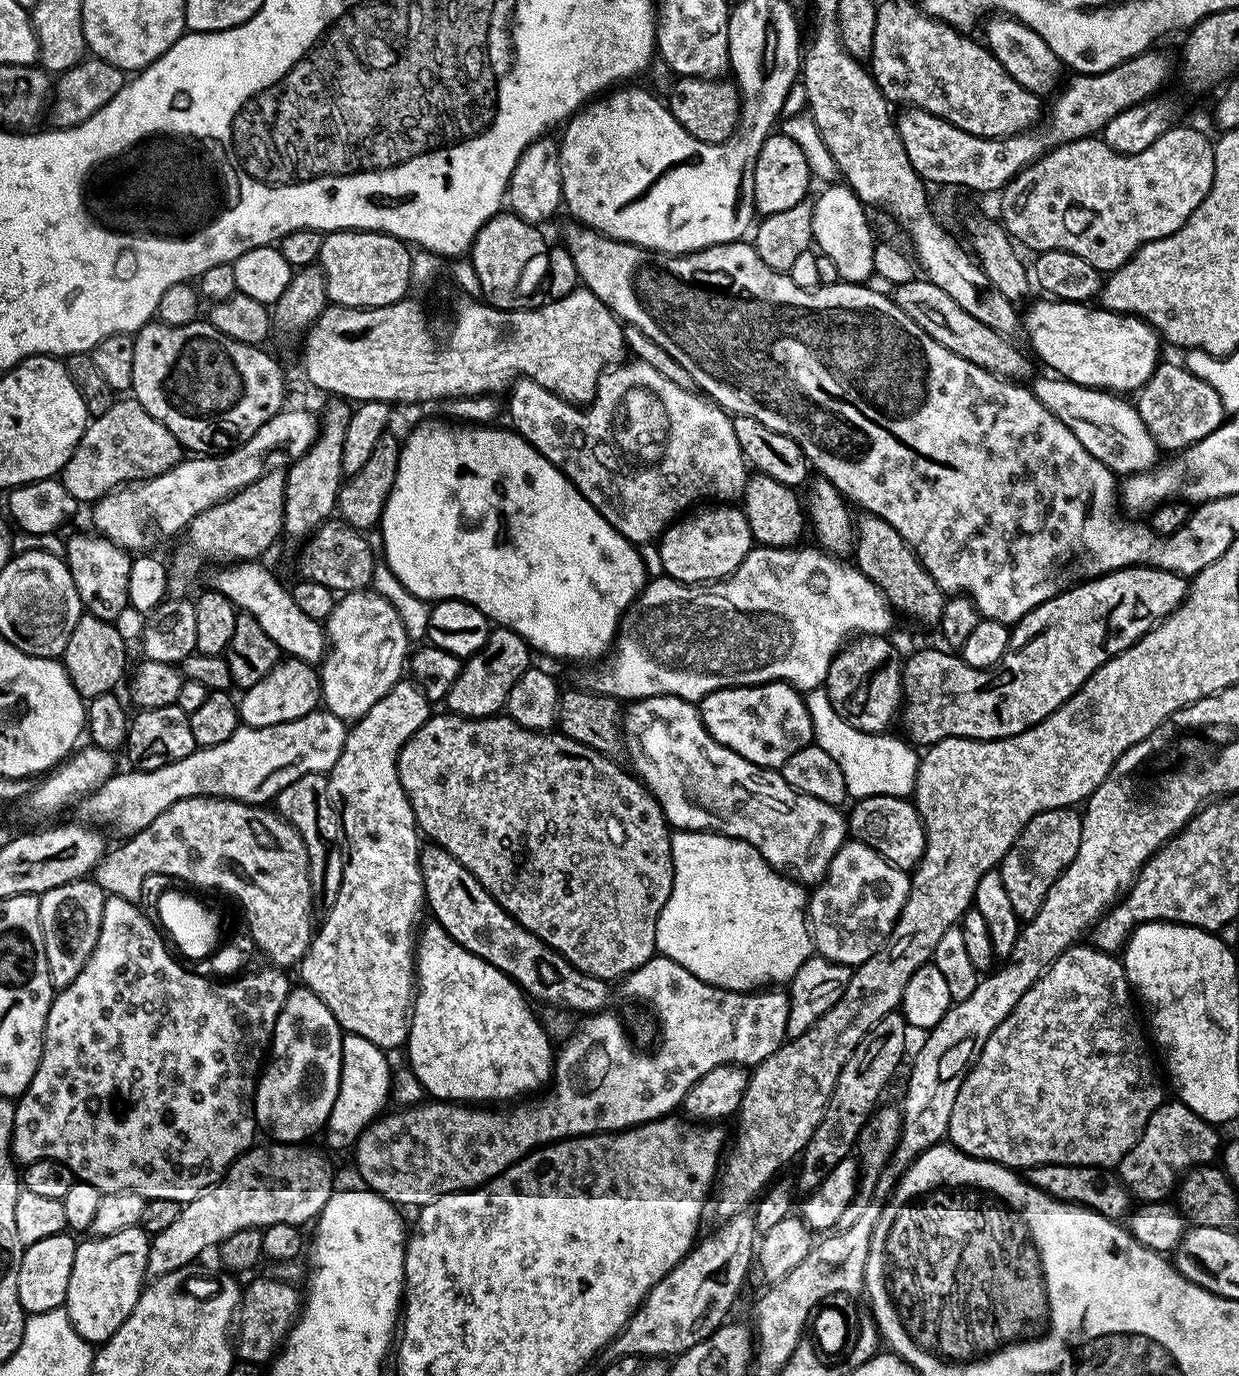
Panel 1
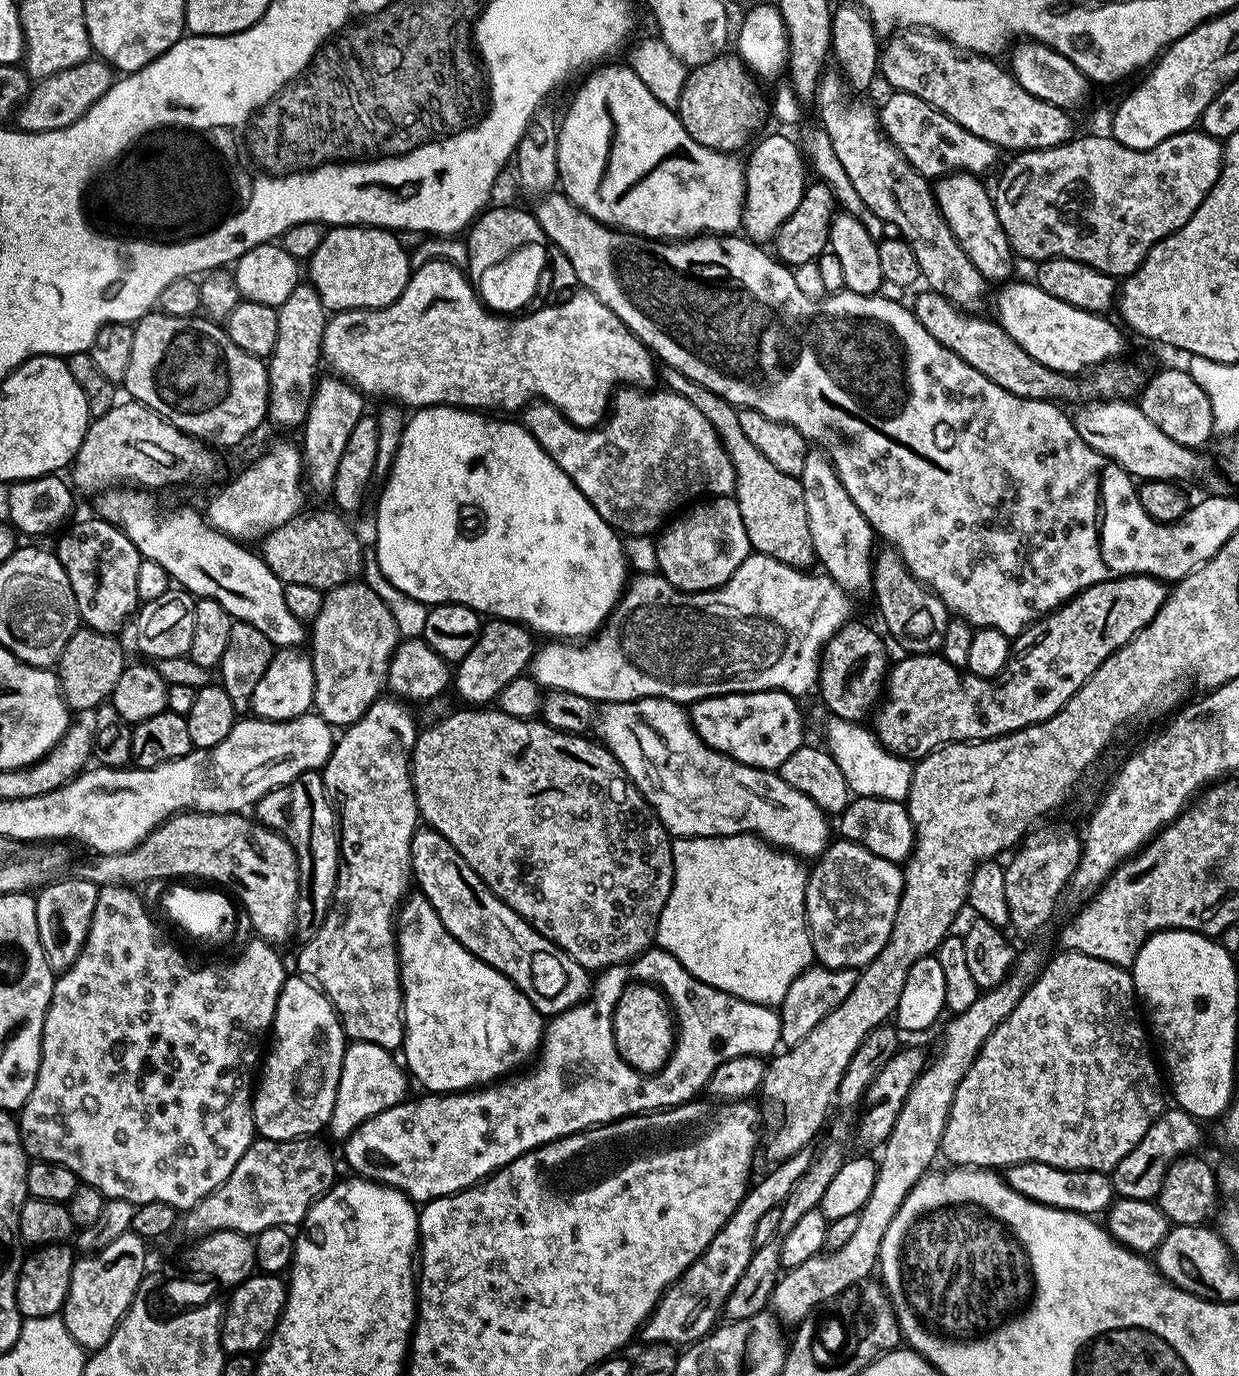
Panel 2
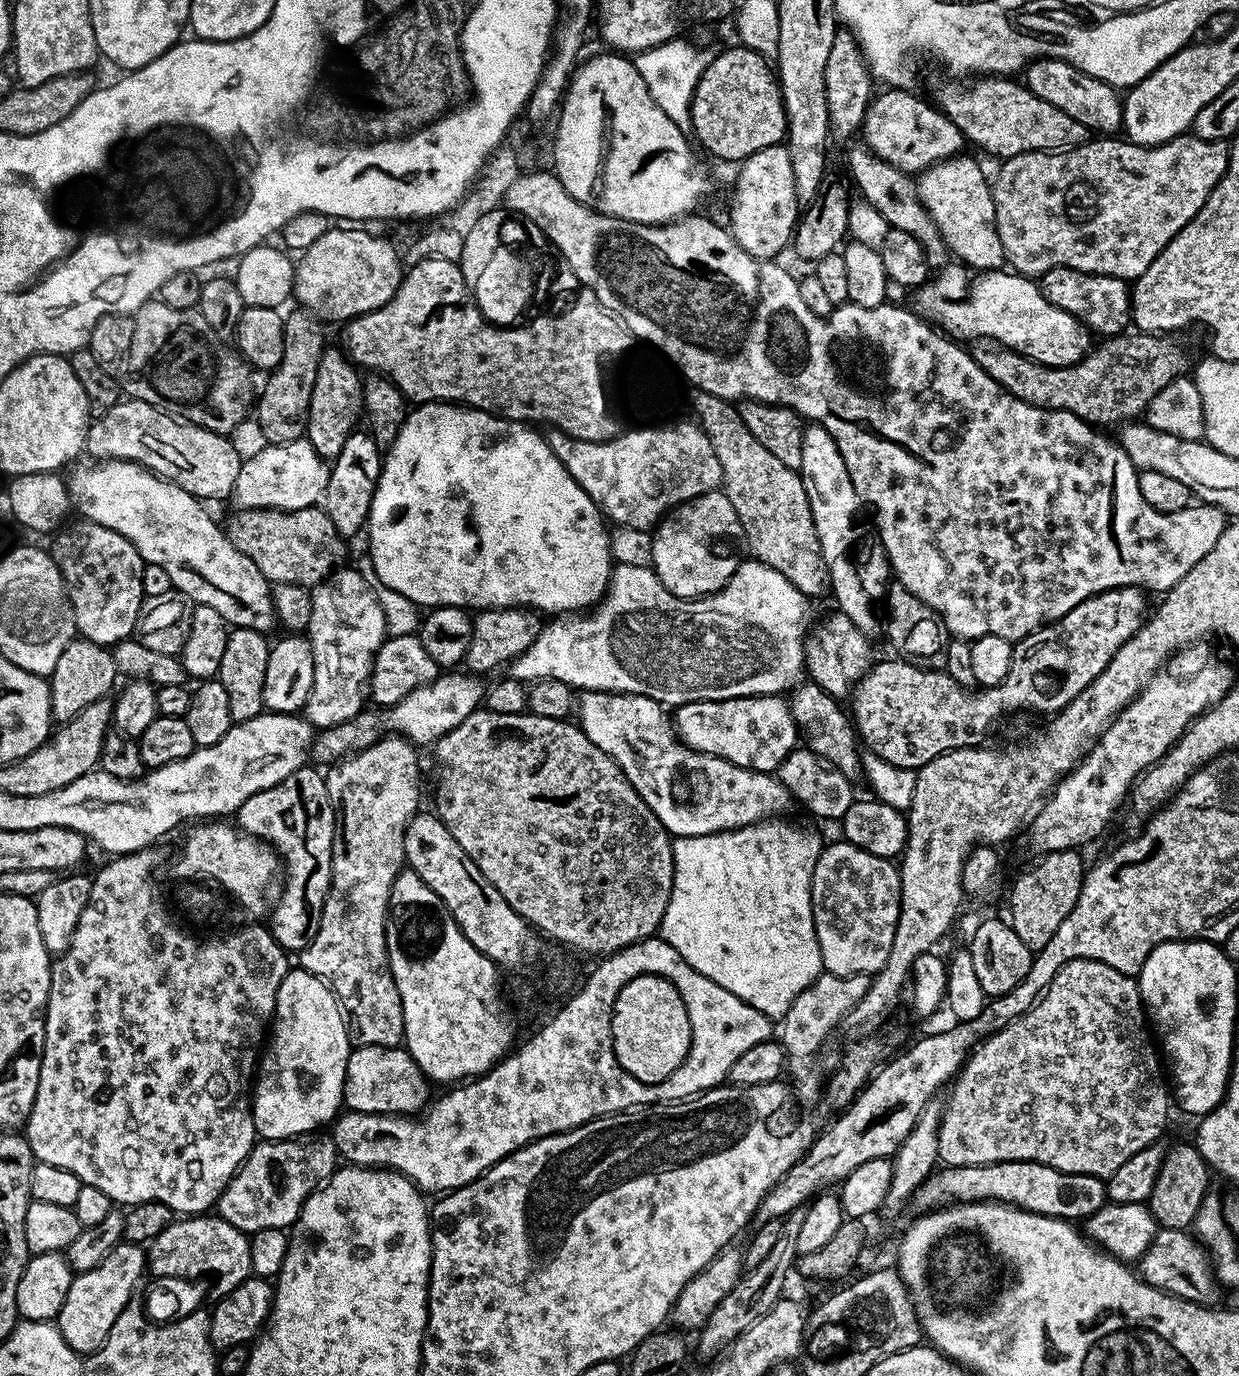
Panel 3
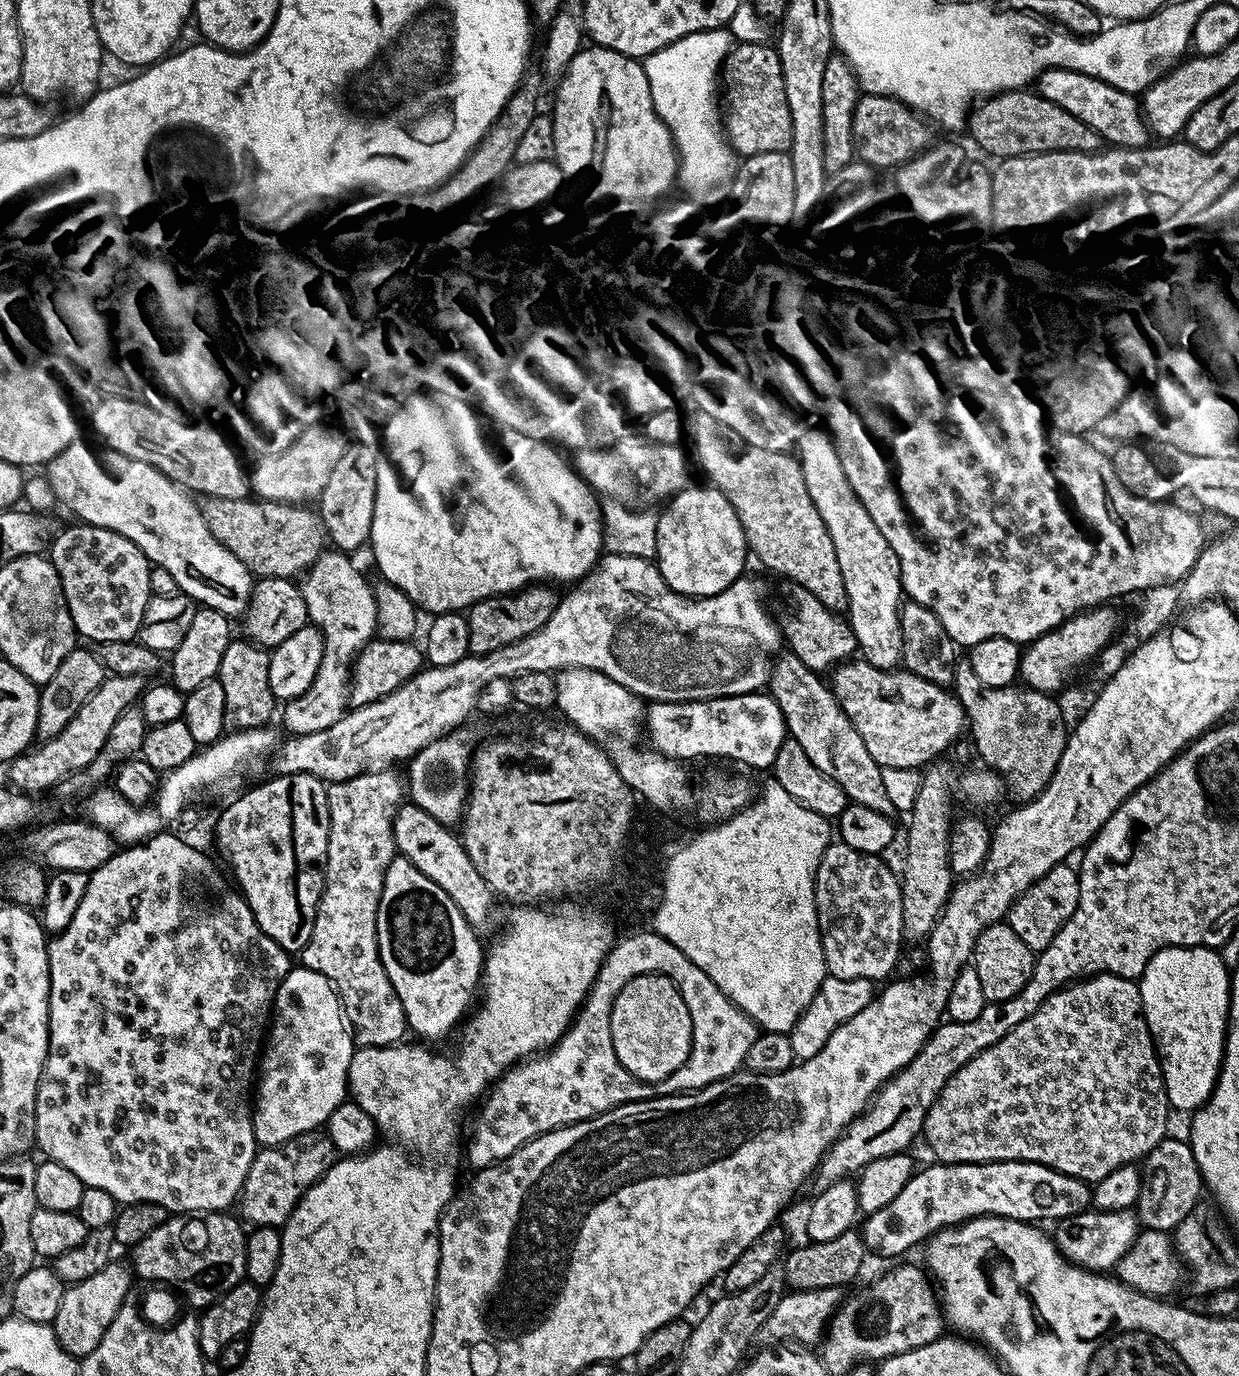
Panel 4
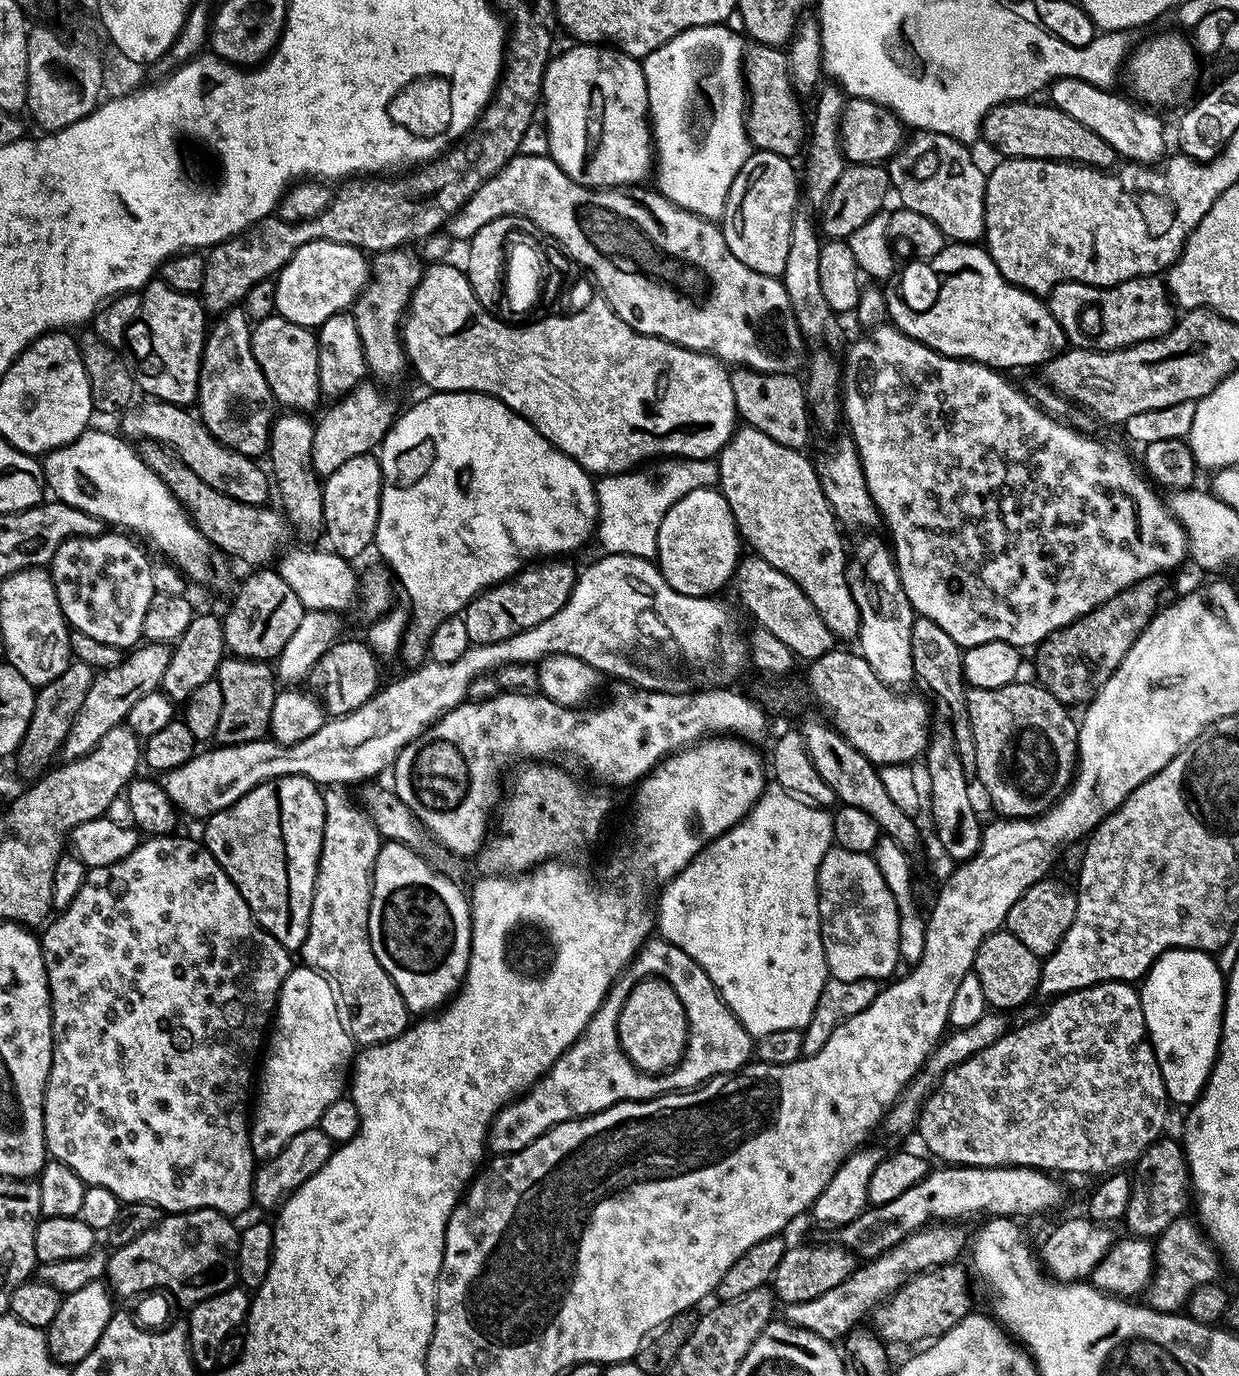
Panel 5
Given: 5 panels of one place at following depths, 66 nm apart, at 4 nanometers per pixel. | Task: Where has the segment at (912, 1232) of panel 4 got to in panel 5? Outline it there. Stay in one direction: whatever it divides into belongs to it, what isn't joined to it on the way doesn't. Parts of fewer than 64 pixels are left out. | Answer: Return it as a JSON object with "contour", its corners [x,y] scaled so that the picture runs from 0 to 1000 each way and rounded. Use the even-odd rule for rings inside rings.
{"contour":[[[759,847],[759,850],[750,851],[731,868],[725,868],[722,874],[708,875],[698,878],[697,882],[689,888],[677,893],[677,903],[685,910],[694,914],[706,914],[713,910],[718,910],[722,904],[728,903],[734,897],[743,892],[751,890],[753,888],[778,888],[780,884],[788,884],[795,881],[797,885],[820,885],[823,884],[836,884],[839,881],[846,881],[852,878],[859,872],[859,863],[855,860],[851,854],[847,853],[839,849],[782,849],[780,847]]]}

